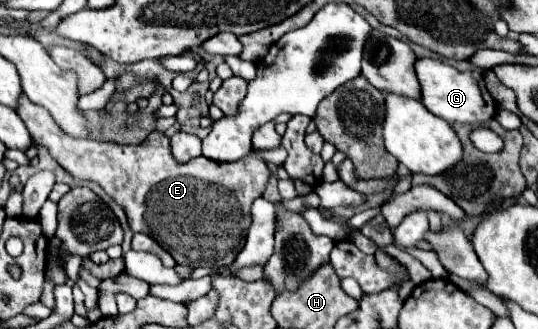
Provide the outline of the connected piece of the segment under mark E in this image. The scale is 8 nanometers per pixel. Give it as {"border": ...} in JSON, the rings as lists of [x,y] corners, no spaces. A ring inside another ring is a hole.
{"border":[[[24,93],[20,95],[16,113],[24,121],[26,129],[30,131],[32,139],[38,145],[44,145],[50,149],[52,157],[76,179],[80,181],[96,181],[102,185],[102,189],[116,199],[120,207],[124,207],[130,227],[134,233],[144,233],[158,241],[174,259],[192,259],[192,261],[234,261],[240,249],[246,241],[246,231],[250,227],[250,205],[256,197],[260,197],[266,189],[270,171],[266,161],[258,155],[258,151],[248,153],[248,157],[242,157],[234,163],[216,163],[208,161],[206,157],[194,157],[188,163],[176,163],[170,147],[168,137],[164,133],[150,133],[148,139],[142,145],[114,145],[104,143],[96,139],[74,139],[66,137],[66,133],[60,133],[60,127],[56,121],[52,121],[52,115],[28,101]]]}

